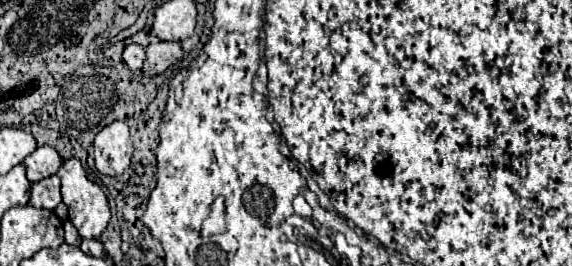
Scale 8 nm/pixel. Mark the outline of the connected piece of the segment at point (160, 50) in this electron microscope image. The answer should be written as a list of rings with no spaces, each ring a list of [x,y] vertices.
[[[154,42],[146,46],[146,62],[142,72],[146,76],[156,76],[182,58],[182,48],[178,42]]]

